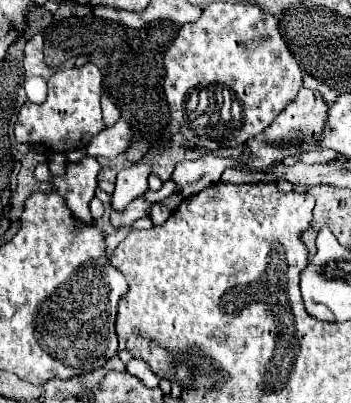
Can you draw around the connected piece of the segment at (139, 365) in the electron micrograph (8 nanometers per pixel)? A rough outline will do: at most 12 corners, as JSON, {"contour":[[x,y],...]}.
{"contour":[[140,358],[126,364],[126,372],[146,386],[158,386],[160,378]]}

